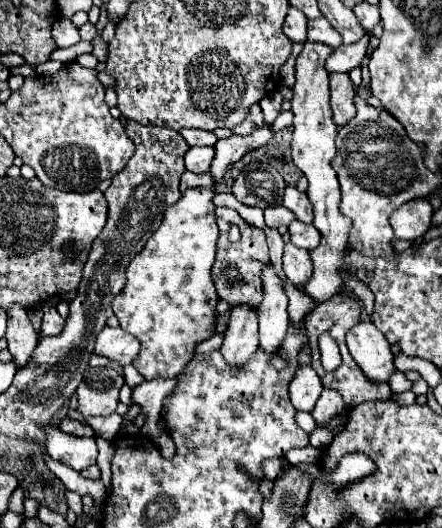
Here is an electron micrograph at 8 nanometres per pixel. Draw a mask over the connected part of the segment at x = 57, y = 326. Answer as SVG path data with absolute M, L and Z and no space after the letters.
M46 303L42 307L44 317L42 317L42 335L60 335L62 327L64 327L64 317L60 317L60 313L56 311L54 305Z

